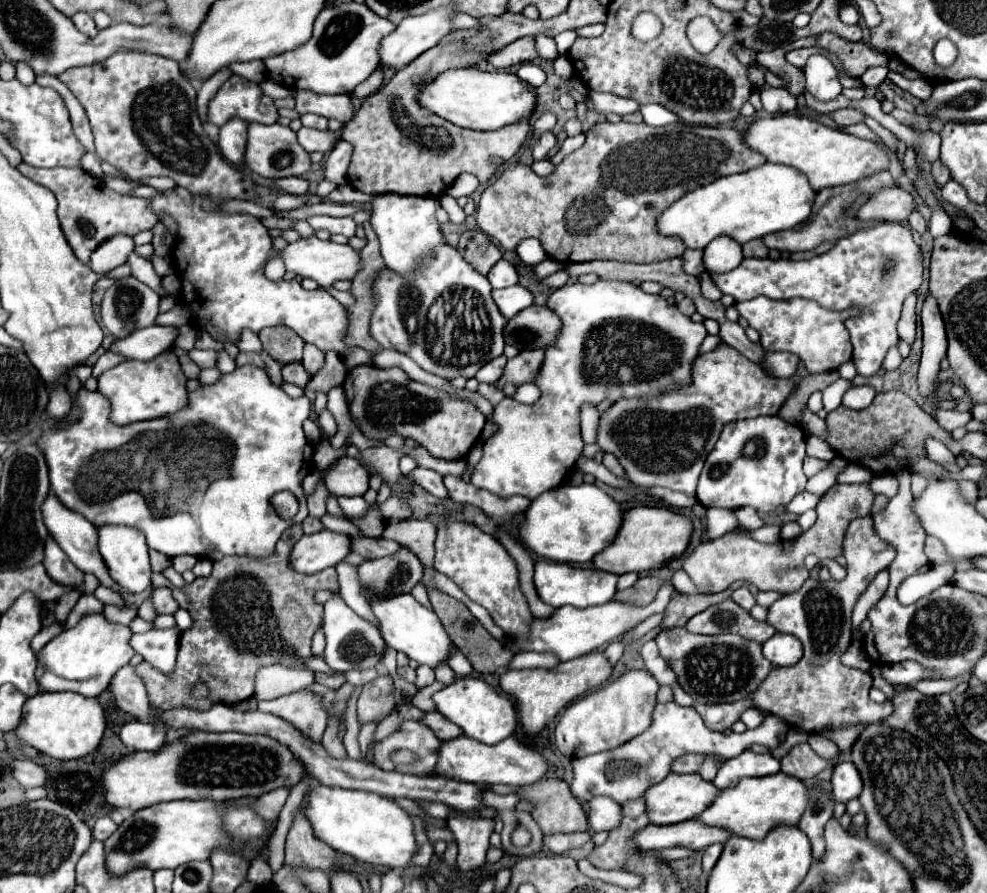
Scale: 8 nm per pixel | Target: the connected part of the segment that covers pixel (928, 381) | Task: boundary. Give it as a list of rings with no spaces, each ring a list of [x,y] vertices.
[[[928,295],[924,299],[922,311],[920,311],[920,321],[922,321],[922,333],[924,333],[924,347],[922,347],[922,359],[920,359],[920,371],[918,371],[918,387],[920,393],[930,395],[936,385],[938,385],[938,371],[940,371],[940,361],[946,355],[946,331],[944,331],[944,321],[938,309],[936,297]]]

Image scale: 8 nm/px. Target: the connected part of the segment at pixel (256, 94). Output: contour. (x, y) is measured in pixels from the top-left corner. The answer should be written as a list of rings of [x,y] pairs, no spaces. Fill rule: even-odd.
[[[232,75],[208,103],[206,121],[222,127],[230,117],[272,125],[278,121],[278,111],[274,101],[266,97],[256,83]]]

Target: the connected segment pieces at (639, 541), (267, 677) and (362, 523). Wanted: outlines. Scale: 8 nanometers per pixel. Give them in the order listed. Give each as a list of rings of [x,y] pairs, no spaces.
[[[638,505],[638,507],[624,511],[622,525],[620,525],[612,545],[606,547],[602,553],[598,553],[592,559],[592,563],[596,569],[610,571],[614,575],[622,575],[628,571],[636,571],[636,573],[652,571],[652,569],[666,565],[668,561],[680,557],[684,553],[684,549],[688,547],[690,535],[692,535],[692,523],[688,521],[688,517],[672,513],[670,509]]]
[[[268,665],[258,669],[254,695],[256,699],[276,699],[300,691],[314,683],[314,673],[308,669],[286,669],[284,665]]]
[[[372,503],[370,509],[362,515],[362,517],[352,517],[350,519],[366,537],[380,537],[382,531],[384,531],[384,519],[380,515],[380,509],[378,509],[378,503]]]

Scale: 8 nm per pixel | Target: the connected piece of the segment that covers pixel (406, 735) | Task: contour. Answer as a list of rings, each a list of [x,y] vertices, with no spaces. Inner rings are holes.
[[[402,721],[400,727],[388,739],[382,739],[372,747],[374,763],[384,771],[400,771],[428,777],[434,775],[434,765],[438,761],[438,745],[442,745],[442,741],[438,741],[438,737],[434,737],[434,733],[430,733],[430,729],[422,725],[422,721]],[[398,749],[410,749],[418,755],[418,761],[406,767],[392,765],[390,753]]]

